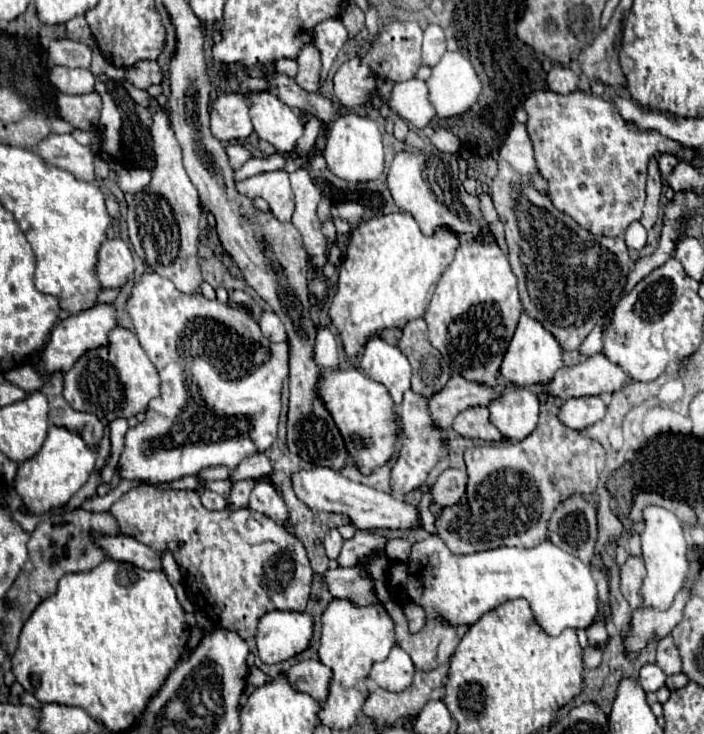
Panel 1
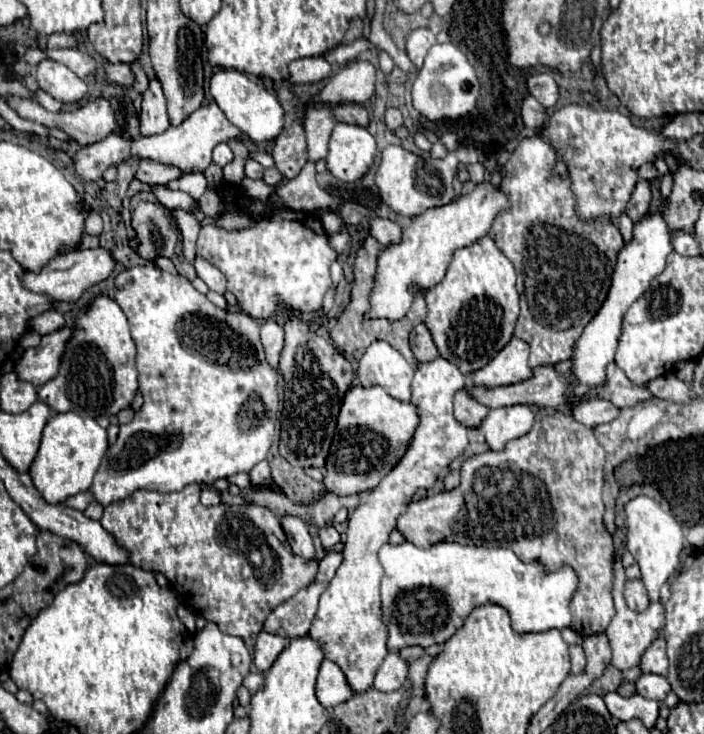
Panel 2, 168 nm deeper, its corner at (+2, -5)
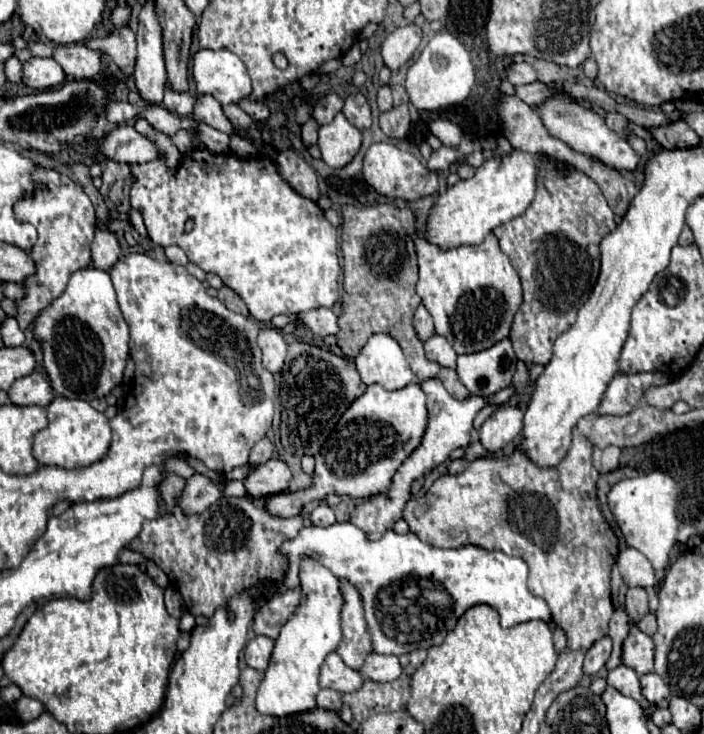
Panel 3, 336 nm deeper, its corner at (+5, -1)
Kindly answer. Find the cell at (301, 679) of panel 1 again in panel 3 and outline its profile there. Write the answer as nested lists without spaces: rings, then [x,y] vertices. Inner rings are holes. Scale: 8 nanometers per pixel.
[[[329,653],[321,665],[319,685],[321,685],[321,689],[335,689],[339,693],[353,693],[355,689],[361,689],[363,677],[359,671],[353,671],[351,667],[347,667],[337,653]]]

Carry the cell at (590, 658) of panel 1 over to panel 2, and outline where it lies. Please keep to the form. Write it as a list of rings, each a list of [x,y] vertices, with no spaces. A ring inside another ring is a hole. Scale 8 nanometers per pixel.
[[[570,645],[570,663],[572,663],[572,673],[582,673],[584,665],[586,665],[586,657],[584,657],[584,649],[580,645]]]

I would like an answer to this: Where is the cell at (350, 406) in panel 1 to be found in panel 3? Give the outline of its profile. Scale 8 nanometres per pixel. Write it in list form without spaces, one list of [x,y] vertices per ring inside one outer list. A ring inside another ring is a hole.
[[[411,383],[397,391],[387,391],[381,385],[369,385],[367,391],[349,405],[349,409],[343,413],[343,417],[327,437],[325,445],[319,449],[319,455],[315,457],[311,487],[295,493],[271,495],[265,509],[277,517],[295,517],[303,511],[303,505],[325,499],[331,493],[337,493],[341,497],[349,495],[365,499],[375,493],[387,491],[397,467],[419,445],[425,427],[425,393],[417,383]]]

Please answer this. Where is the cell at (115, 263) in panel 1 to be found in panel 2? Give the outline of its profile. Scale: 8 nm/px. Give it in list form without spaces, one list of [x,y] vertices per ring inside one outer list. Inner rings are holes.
[[[102,247],[88,249],[88,251],[74,251],[74,253],[64,253],[64,255],[58,255],[58,257],[50,259],[42,267],[40,273],[24,271],[22,287],[28,289],[28,291],[46,295],[54,301],[78,301],[84,291],[88,291],[90,287],[104,281],[112,273],[112,269],[114,269],[114,261],[112,261],[110,253]]]

